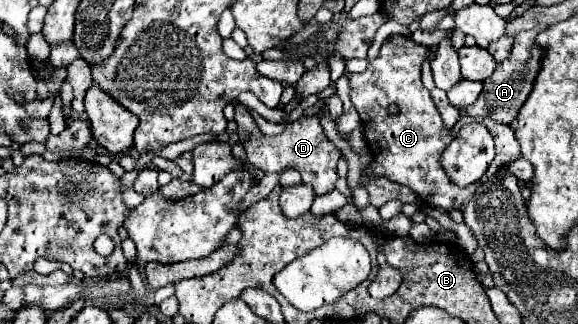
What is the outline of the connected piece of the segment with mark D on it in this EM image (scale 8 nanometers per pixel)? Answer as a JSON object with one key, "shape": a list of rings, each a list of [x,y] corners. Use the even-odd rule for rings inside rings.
{"shape":[[[241,104],[235,106],[235,122],[239,126],[239,136],[245,144],[249,164],[253,164],[255,168],[259,168],[263,172],[279,172],[279,170],[285,170],[285,168],[293,168],[301,174],[305,184],[313,186],[317,196],[323,196],[323,194],[329,194],[331,190],[335,190],[337,160],[341,158],[341,152],[325,136],[317,114],[311,116],[311,118],[299,118],[299,120],[287,124],[285,130],[277,136],[261,134],[253,116],[251,116],[251,112]],[[245,136],[251,136],[251,138],[245,140]]]}

